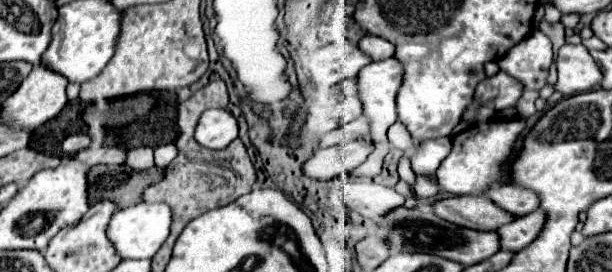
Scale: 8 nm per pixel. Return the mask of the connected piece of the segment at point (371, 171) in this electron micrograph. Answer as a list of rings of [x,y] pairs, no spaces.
[[[396,57],[384,59],[384,61],[374,61],[372,65],[366,65],[360,75],[358,75],[358,89],[360,89],[360,99],[364,103],[364,115],[370,119],[372,123],[372,139],[376,143],[374,153],[371,153],[368,159],[359,167],[354,169],[351,174],[355,177],[378,175],[382,169],[384,158],[390,151],[390,143],[386,137],[388,127],[396,121],[394,117],[394,103],[396,103],[396,93],[402,85],[402,75],[404,75],[404,67]]]

